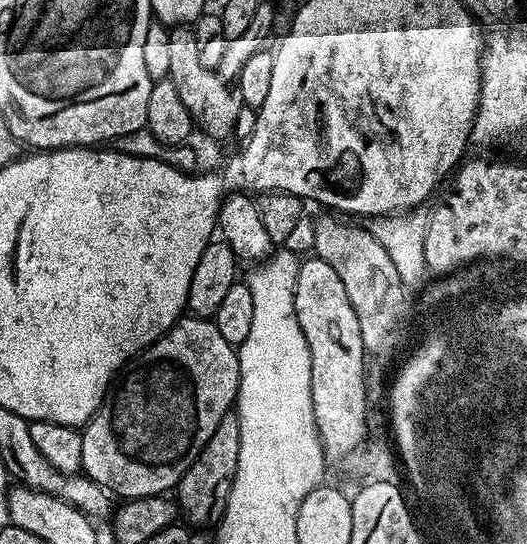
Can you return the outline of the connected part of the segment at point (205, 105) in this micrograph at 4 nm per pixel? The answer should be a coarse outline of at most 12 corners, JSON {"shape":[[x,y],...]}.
{"shape":[[192,27],[167,46],[183,106],[217,140],[232,137],[241,98],[203,66]]}

